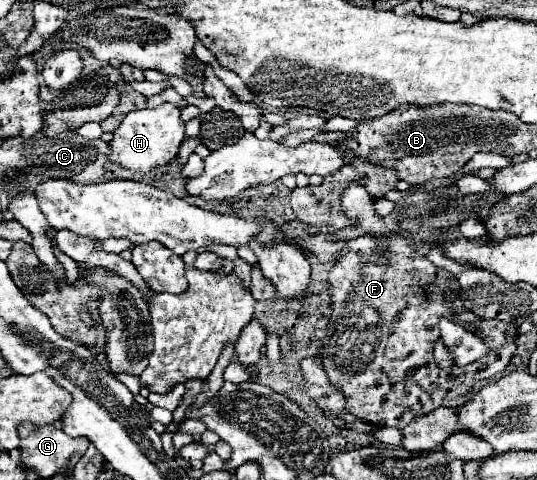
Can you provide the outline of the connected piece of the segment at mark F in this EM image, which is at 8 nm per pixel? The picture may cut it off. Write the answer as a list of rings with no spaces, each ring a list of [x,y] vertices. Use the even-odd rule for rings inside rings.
[[[349,182],[347,188],[341,190],[341,212],[353,222],[353,230],[375,234],[379,242],[385,242],[385,256],[391,262],[385,266],[367,262],[359,252],[345,252],[335,260],[329,272],[333,312],[319,352],[331,384],[347,392],[347,410],[351,414],[375,426],[403,428],[415,416],[439,408],[445,398],[453,400],[467,394],[475,382],[499,374],[511,362],[517,328],[511,322],[481,320],[463,308],[457,298],[455,308],[461,314],[459,320],[479,324],[483,342],[491,346],[491,352],[463,368],[439,368],[433,360],[433,344],[439,338],[439,316],[459,322],[443,304],[443,292],[449,288],[447,278],[453,274],[433,266],[427,258],[417,256],[403,234],[391,232],[385,218],[375,214],[373,198],[361,184]]]

